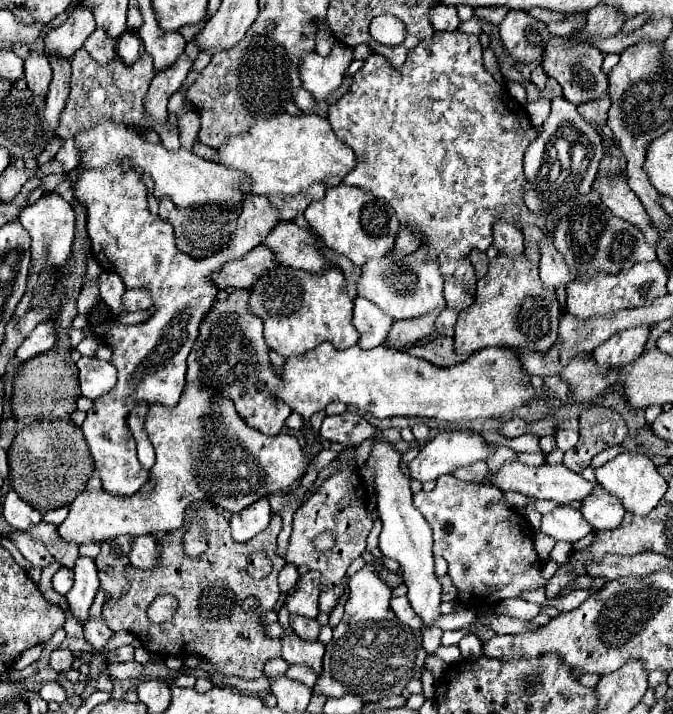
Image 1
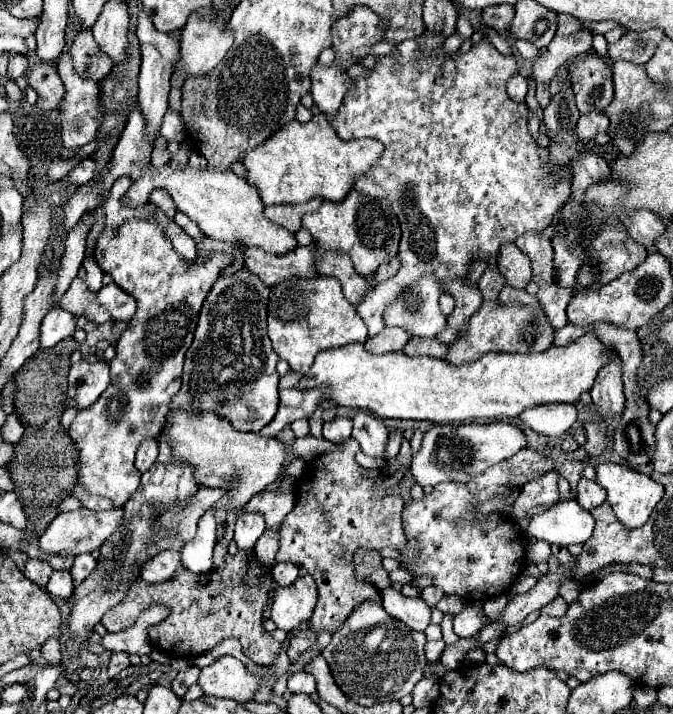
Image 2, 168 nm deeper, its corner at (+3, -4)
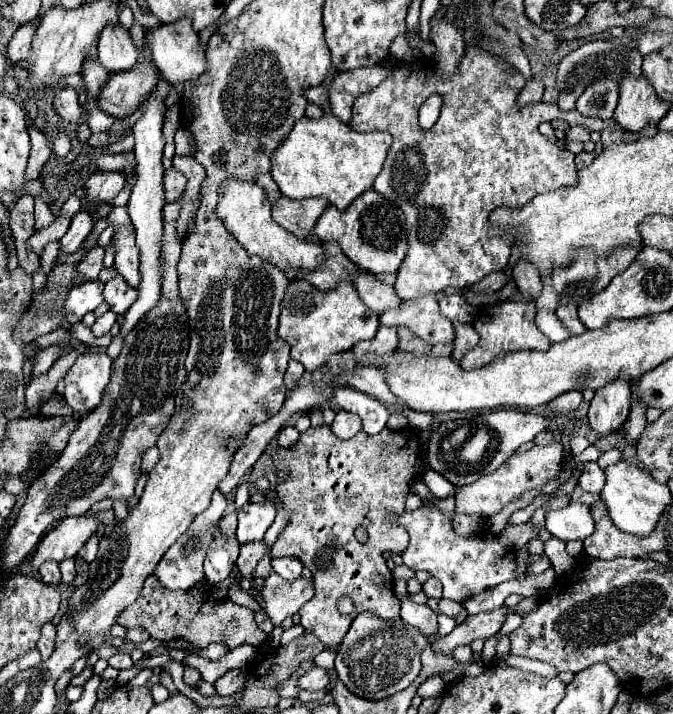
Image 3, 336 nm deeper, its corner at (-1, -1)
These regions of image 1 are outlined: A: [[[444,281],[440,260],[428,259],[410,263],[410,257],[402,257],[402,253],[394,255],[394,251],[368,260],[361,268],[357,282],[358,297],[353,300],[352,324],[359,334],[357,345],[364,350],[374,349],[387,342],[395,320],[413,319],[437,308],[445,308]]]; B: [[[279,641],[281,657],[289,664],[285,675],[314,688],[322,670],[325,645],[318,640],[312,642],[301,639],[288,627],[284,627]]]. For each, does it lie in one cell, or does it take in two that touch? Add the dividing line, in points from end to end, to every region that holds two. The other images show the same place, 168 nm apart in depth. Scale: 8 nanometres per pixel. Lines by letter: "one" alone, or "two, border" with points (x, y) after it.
A: two, border (358, 296), (370, 300), (395, 319)
B: two, border (289, 664), (305, 663), (317, 675)

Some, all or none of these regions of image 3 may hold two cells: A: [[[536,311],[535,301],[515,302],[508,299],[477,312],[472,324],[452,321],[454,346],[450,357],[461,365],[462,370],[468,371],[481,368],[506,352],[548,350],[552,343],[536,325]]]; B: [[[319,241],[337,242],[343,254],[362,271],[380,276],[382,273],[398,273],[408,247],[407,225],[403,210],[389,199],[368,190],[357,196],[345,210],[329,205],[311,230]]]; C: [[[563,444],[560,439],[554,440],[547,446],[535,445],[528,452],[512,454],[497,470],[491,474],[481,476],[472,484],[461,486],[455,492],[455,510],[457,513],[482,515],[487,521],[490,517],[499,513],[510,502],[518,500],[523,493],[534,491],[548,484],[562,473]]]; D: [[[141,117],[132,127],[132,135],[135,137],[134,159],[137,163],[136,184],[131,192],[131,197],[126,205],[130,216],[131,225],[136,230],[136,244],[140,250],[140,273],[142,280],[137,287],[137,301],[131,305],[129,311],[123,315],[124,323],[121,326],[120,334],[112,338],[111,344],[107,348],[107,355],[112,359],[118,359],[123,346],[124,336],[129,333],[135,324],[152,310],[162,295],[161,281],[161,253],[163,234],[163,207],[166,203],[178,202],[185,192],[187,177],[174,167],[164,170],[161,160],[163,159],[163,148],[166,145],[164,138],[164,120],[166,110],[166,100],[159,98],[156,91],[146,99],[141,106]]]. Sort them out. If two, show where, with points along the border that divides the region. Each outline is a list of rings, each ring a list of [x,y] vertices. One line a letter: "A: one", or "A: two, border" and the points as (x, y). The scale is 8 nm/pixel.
A: two, border (472, 324), (472, 328), (478, 335), (479, 340), (458, 362)
B: one
C: one
D: two, border (164, 170), (161, 184), (166, 202)

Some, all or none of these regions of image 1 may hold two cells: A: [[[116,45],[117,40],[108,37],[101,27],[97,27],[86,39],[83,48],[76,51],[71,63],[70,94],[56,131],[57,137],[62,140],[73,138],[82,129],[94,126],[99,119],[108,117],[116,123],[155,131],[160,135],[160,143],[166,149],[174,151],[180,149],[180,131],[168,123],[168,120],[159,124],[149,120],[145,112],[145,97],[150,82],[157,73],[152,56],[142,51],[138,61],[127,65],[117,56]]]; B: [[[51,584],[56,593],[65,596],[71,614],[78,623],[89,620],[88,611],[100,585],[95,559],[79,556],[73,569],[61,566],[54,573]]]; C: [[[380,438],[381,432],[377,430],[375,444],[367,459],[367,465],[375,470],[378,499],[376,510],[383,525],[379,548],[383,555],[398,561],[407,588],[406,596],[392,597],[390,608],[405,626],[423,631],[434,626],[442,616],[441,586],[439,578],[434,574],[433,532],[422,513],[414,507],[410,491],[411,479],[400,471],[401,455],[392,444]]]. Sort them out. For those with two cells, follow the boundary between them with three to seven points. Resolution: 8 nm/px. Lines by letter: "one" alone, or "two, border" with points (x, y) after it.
A: two, border (82, 48), (99, 64), (107, 63), (116, 55)
B: two, border (73, 569), (73, 584), (66, 595)
C: two, border (404, 596), (421, 620), (421, 629)

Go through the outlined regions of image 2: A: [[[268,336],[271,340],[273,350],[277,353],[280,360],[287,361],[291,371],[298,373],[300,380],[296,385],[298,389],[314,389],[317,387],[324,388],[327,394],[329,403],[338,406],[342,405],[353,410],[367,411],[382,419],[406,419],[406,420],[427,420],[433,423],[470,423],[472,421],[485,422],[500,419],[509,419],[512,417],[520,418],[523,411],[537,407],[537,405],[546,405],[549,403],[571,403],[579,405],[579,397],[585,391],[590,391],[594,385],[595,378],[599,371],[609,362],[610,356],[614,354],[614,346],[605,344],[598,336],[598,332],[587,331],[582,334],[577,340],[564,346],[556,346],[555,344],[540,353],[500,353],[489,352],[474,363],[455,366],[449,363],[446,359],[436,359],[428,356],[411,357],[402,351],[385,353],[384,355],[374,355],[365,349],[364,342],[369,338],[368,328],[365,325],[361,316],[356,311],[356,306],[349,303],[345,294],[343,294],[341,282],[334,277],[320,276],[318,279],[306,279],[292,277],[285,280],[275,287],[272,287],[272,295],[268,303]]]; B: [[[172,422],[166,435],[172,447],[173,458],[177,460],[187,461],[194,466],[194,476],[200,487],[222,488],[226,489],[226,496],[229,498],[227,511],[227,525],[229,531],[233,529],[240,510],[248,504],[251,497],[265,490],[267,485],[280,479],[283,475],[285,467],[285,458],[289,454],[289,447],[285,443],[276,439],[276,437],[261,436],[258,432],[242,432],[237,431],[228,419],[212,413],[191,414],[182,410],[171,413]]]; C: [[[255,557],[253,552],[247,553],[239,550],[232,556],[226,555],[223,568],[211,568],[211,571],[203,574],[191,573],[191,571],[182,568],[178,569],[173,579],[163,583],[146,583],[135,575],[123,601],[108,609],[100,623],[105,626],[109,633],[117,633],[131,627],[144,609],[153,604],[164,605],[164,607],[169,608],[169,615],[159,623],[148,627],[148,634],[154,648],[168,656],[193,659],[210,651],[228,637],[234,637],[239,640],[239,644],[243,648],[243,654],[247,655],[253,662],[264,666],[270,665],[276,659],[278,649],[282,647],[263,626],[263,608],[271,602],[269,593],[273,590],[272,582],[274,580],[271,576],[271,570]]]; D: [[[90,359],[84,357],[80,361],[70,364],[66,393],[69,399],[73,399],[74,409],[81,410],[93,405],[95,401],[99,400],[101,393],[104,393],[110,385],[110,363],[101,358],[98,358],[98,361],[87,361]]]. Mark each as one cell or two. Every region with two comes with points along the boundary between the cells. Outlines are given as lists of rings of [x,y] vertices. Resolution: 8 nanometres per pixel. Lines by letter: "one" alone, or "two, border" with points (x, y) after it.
A: two, border (363, 344), (350, 342), (322, 350), (300, 377)
B: one
C: one
D: one

